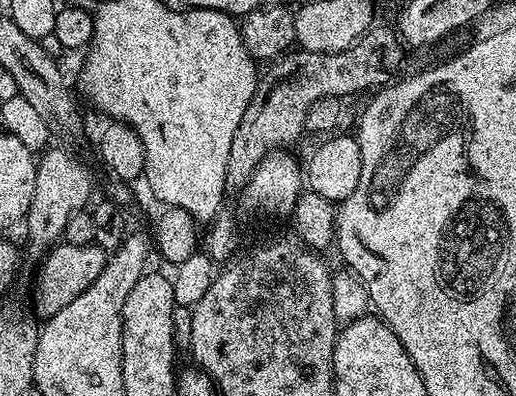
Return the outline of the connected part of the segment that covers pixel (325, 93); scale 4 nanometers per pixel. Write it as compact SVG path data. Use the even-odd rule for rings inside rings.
M378 23L367 29L349 49L339 53L313 53L299 48L298 53L290 51L269 62L267 69L270 70L259 76L252 103L248 103L248 111L244 111L244 119L240 119L240 127L236 127L236 136L232 138L226 172L227 194L241 194L254 169L267 153L290 147L298 136L303 136L306 112L312 103L316 103L316 99L347 99L353 93L385 86L402 65L402 49L404 45L397 32L393 28L385 29Z

